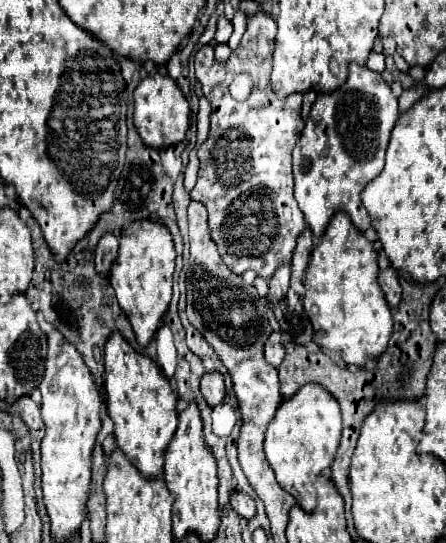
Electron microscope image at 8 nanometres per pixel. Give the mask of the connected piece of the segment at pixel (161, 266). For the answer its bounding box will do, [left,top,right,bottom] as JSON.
[111,220,175,348]

